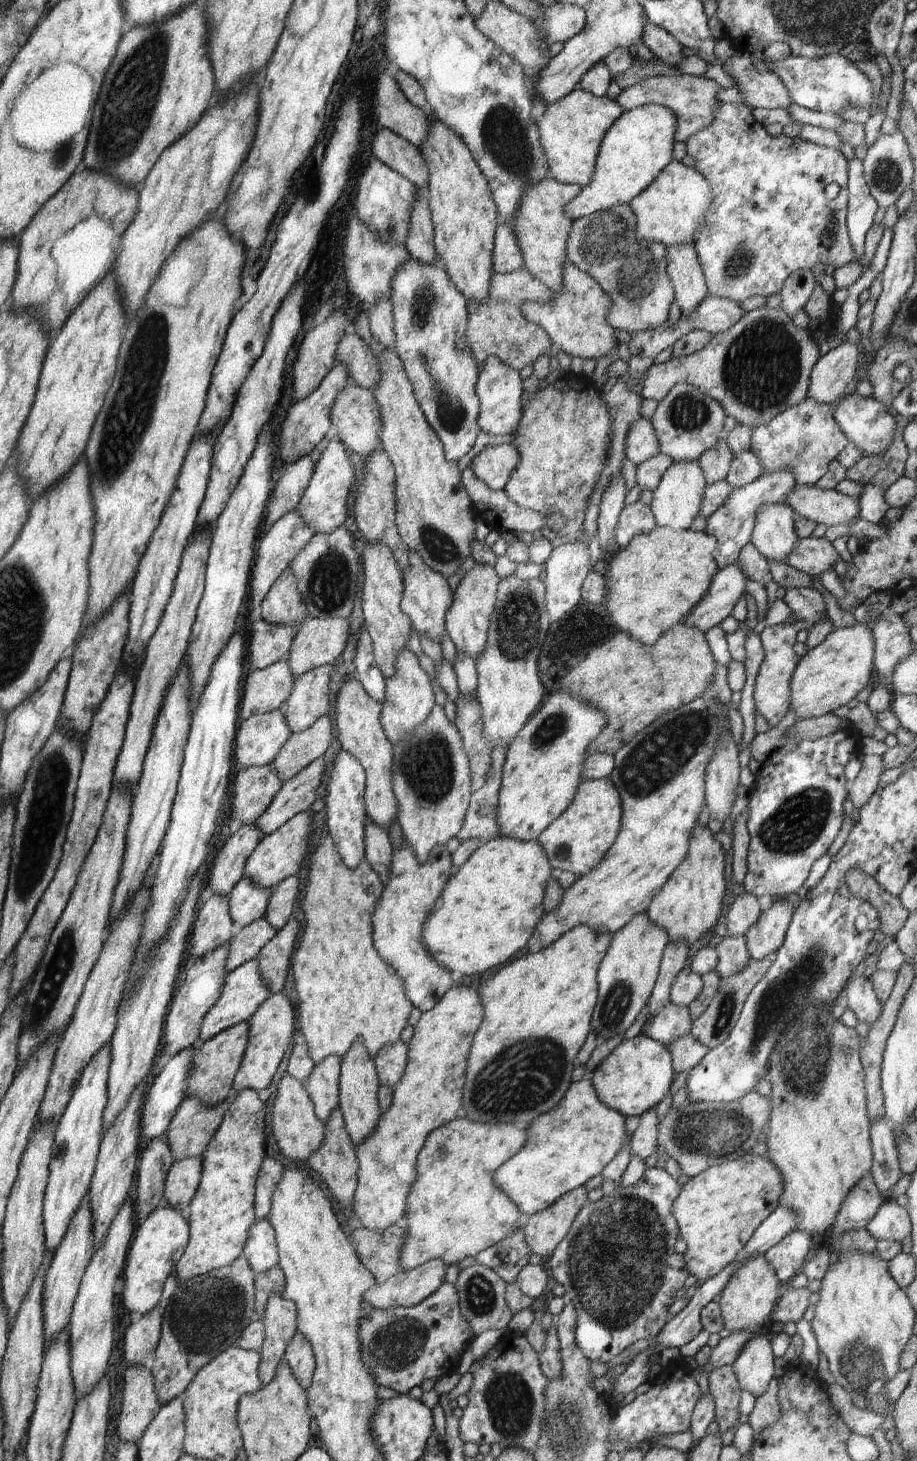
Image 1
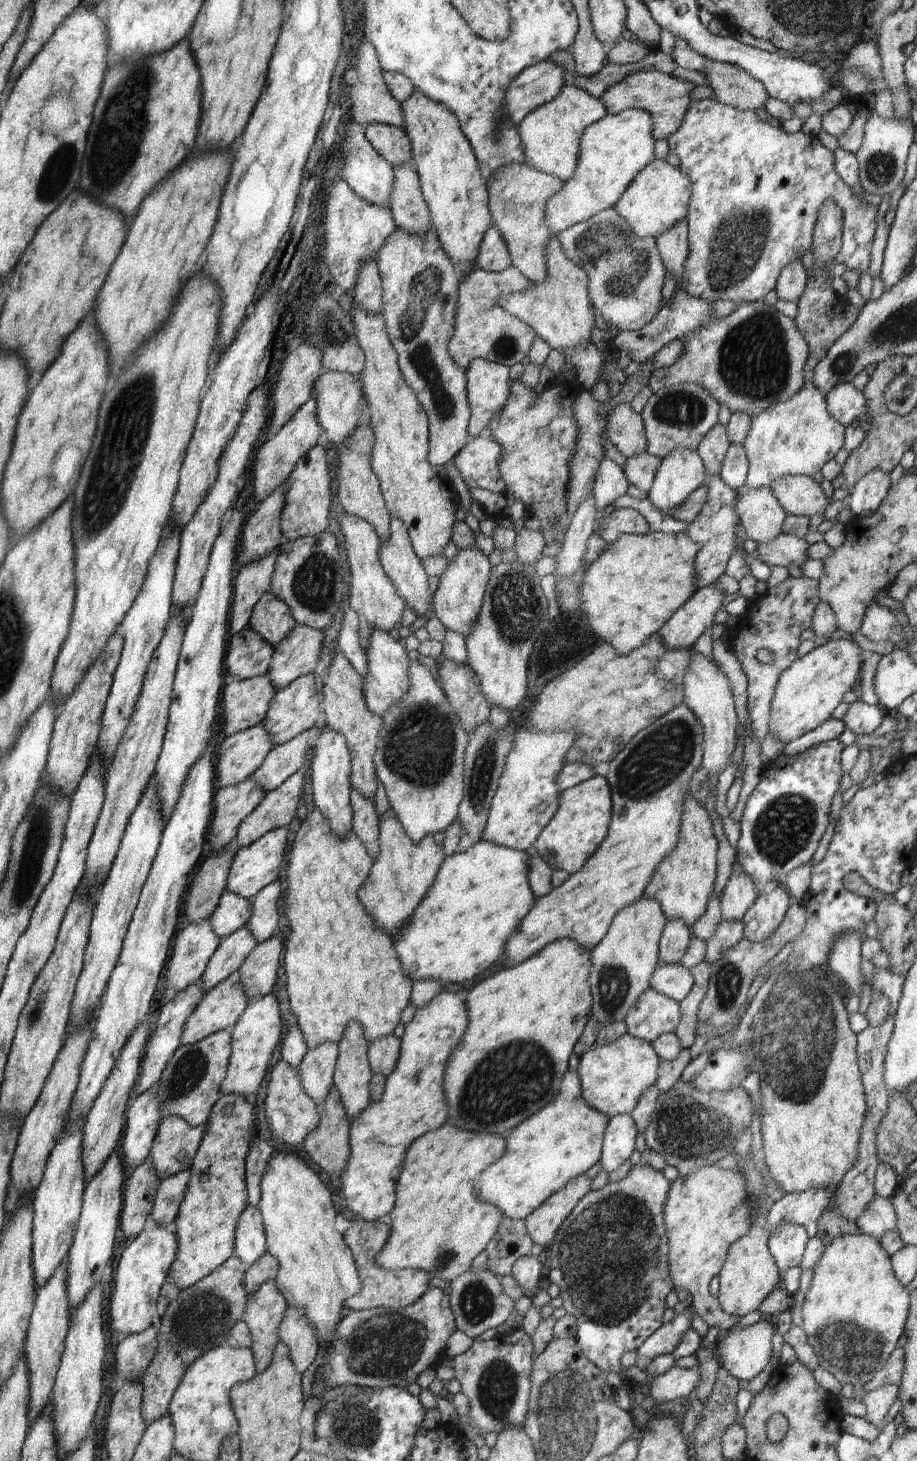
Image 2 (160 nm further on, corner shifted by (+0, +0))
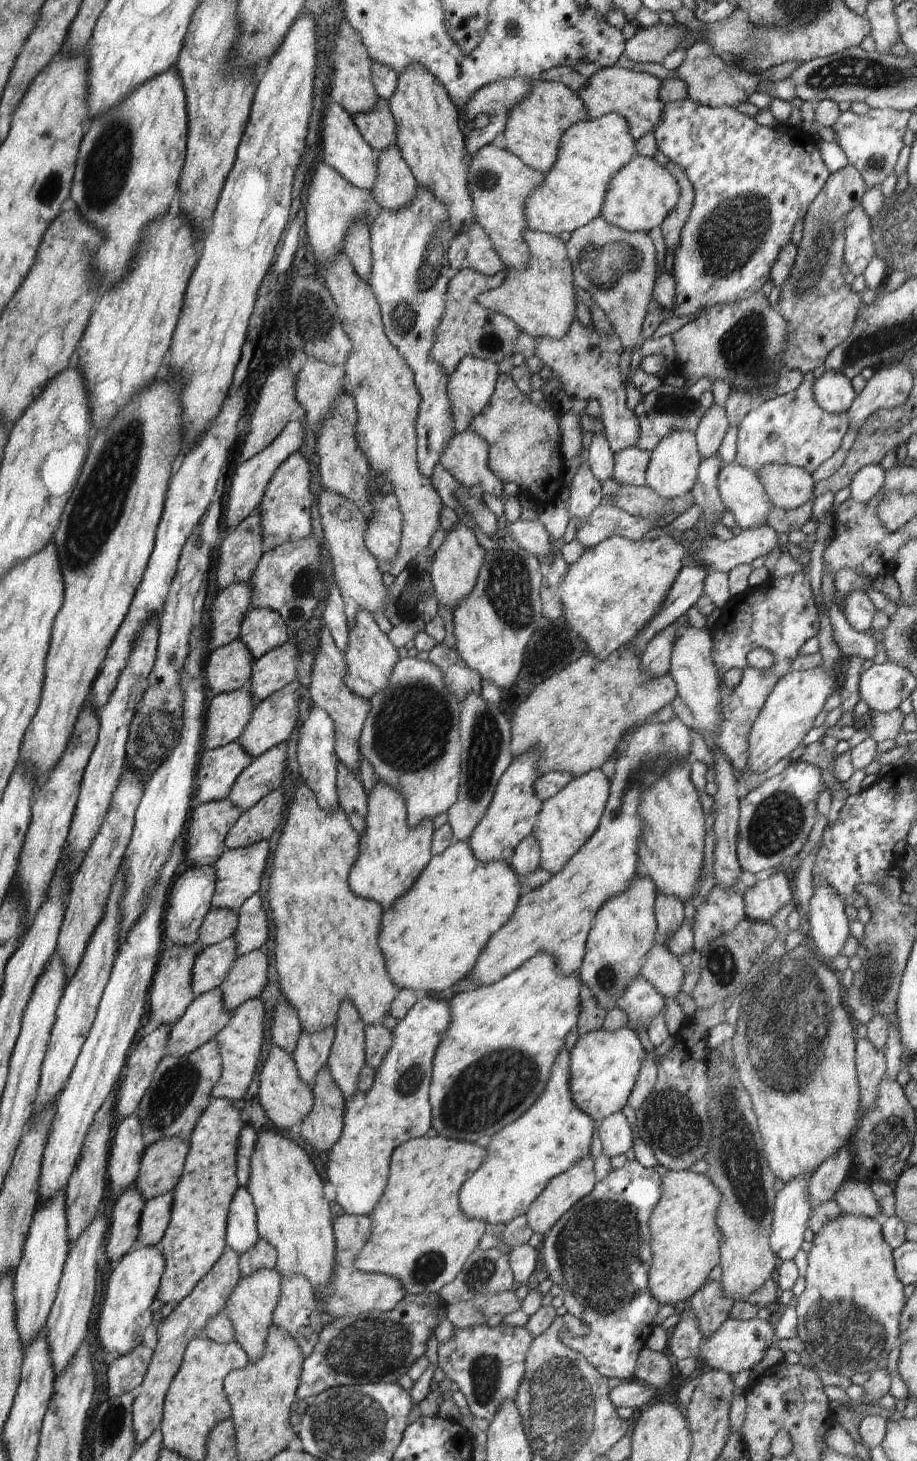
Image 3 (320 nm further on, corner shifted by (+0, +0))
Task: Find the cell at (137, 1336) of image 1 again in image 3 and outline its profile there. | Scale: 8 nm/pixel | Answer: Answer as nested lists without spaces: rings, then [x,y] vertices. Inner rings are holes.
[[[138,1345],[130,1354],[119,1356],[107,1371],[108,1396],[117,1397],[136,1392],[143,1383],[153,1351],[145,1345]]]

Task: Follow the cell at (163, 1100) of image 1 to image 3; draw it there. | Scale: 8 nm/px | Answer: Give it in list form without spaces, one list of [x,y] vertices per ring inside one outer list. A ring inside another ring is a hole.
[[[131,1114],[114,1127],[107,1164],[108,1195],[119,1197],[132,1186],[145,1148],[138,1115]]]

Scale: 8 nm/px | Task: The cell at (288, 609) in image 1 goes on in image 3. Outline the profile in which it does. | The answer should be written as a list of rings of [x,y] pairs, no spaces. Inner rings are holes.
[[[250,608],[242,621],[238,640],[244,643],[244,646],[255,659],[259,659],[268,651],[282,646],[289,640],[286,632],[287,628],[288,626],[284,622],[284,619],[276,611]]]

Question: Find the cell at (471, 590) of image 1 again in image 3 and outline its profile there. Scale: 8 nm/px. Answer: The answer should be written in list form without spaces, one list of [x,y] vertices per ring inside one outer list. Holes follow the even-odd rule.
[[[458,523],[450,532],[446,533],[444,542],[434,552],[433,561],[428,566],[438,605],[447,606],[444,610],[453,612],[453,608],[458,603],[468,598],[468,594],[472,592],[476,584],[485,552],[486,550],[476,541],[472,529],[465,525]]]

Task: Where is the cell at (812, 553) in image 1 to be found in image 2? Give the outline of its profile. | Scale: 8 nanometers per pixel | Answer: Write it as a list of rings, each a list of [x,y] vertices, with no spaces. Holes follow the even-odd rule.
[[[780,533],[778,537],[767,543],[760,543],[756,548],[759,559],[771,566],[784,566],[787,568],[792,565],[800,566],[806,559],[806,553],[810,545],[794,535]]]

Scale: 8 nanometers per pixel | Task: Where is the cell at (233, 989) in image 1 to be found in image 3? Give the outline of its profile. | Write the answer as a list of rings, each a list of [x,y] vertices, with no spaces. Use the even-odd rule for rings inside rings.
[[[219,988],[195,997],[185,1010],[185,1013],[173,1024],[168,1035],[164,1057],[187,1055],[211,1041],[228,1024],[231,1014],[232,1012],[224,1008],[223,995]]]

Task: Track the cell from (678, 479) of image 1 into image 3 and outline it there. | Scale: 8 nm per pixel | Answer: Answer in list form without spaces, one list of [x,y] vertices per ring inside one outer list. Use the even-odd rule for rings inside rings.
[[[673,430],[664,436],[658,446],[651,451],[645,474],[645,485],[665,499],[676,501],[685,498],[694,486],[701,460],[702,456],[697,449],[695,433],[687,430]]]

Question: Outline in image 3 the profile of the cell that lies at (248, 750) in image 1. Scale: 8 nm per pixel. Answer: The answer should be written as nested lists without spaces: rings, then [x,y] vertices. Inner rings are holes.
[[[239,741],[217,749],[202,751],[195,772],[195,790],[191,808],[228,799],[234,781],[253,760]]]

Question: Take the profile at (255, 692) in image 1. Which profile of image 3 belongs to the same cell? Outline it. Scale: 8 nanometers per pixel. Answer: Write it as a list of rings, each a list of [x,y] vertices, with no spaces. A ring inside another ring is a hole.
[[[246,687],[215,695],[205,714],[202,751],[238,741],[250,720],[255,704],[256,701]]]

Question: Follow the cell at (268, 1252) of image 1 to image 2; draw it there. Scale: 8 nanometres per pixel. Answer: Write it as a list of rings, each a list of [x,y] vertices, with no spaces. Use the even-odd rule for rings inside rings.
[[[248,1204],[244,1207],[233,1235],[234,1256],[243,1260],[248,1266],[267,1251],[263,1218],[257,1206]]]

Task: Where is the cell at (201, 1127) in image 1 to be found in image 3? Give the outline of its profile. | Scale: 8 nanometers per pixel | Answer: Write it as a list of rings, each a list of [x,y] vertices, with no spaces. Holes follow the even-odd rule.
[[[172,1137],[158,1139],[145,1148],[144,1154],[141,1156],[138,1178],[133,1182],[132,1186],[141,1192],[146,1201],[166,1194],[168,1191],[174,1191],[183,1173],[188,1151],[189,1143],[185,1143],[180,1139]]]

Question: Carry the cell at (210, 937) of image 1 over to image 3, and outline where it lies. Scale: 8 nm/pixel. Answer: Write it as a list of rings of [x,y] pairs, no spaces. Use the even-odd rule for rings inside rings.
[[[165,943],[165,945],[149,988],[150,1010],[145,1020],[155,1020],[162,1025],[173,1025],[196,997],[191,985],[191,968],[203,946],[200,943],[189,947],[181,947],[172,943]]]

